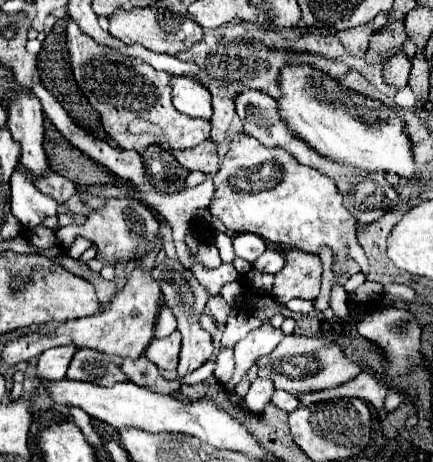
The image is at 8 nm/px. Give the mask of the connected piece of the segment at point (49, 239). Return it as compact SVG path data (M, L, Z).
M43 225L29 231L29 241L31 241L35 247L39 247L39 249L47 249L47 247L51 247L53 243L57 243L55 231L49 229L49 227L43 227Z

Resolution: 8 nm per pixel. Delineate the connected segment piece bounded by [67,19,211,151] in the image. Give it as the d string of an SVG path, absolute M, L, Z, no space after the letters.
M73 19L67 21L67 49L71 59L71 69L77 85L89 99L89 103L101 113L101 123L111 139L121 149L137 149L137 135L127 131L133 119L145 119L157 125L171 149L189 149L209 139L211 123L205 119L193 119L175 111L171 103L171 75L165 71L155 71L141 59L125 57L115 49L97 45L87 37Z

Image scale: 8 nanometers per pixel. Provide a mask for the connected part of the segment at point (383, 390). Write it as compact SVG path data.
M363 371L361 375L357 375L357 379L335 387L333 391L323 391L323 393L313 393L313 395L301 395L299 401L303 405L311 405L317 401L327 401L333 397L357 397L365 403L369 403L371 407L375 407L377 413L385 411L385 397L389 395L389 385L377 381L377 377L369 371Z

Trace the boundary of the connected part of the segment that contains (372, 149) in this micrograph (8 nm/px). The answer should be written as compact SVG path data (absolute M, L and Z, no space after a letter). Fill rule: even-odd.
M303 63L285 65L281 69L279 91L281 97L277 99L277 111L281 121L317 155L335 163L353 165L367 175L395 173L405 179L415 177L413 141L405 123L395 117L393 107L351 91L327 73Z

